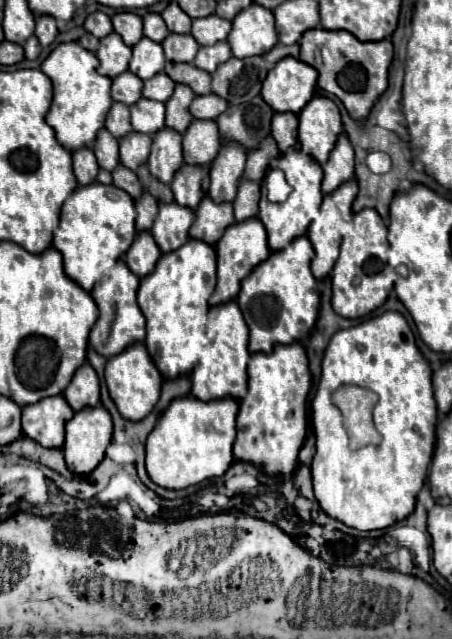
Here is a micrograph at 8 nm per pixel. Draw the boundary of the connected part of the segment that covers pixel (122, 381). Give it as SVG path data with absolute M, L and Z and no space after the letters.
M136 342L132 346L124 348L118 356L108 358L104 378L106 378L106 384L108 384L108 392L110 392L112 400L116 402L120 414L126 416L126 420L132 420L132 422L138 422L146 414L152 412L152 408L158 402L160 386L162 386L162 380L164 380L142 342Z

